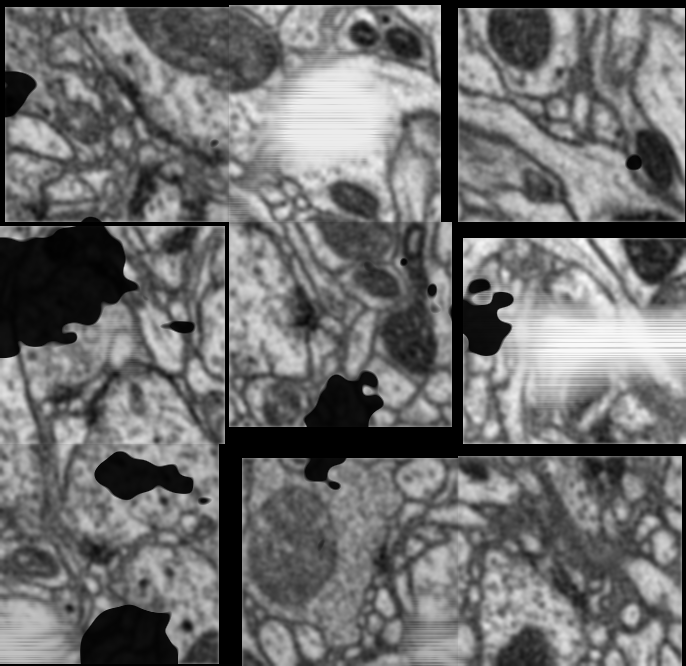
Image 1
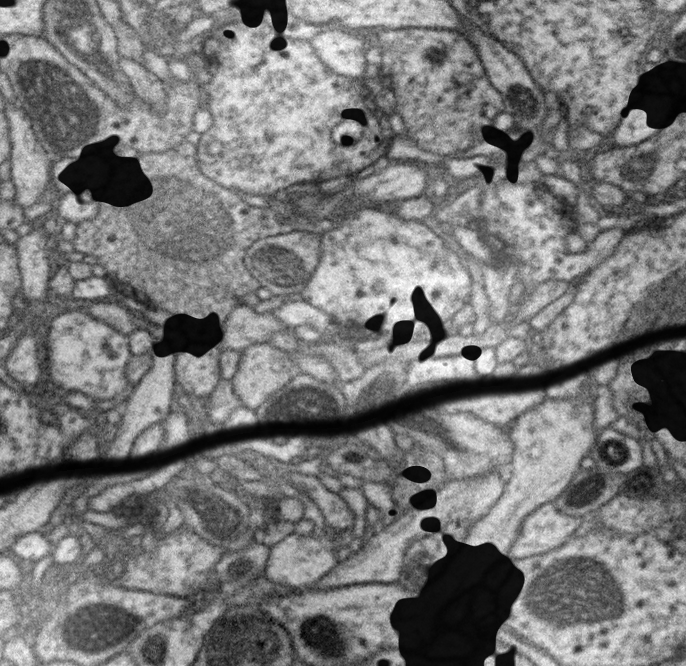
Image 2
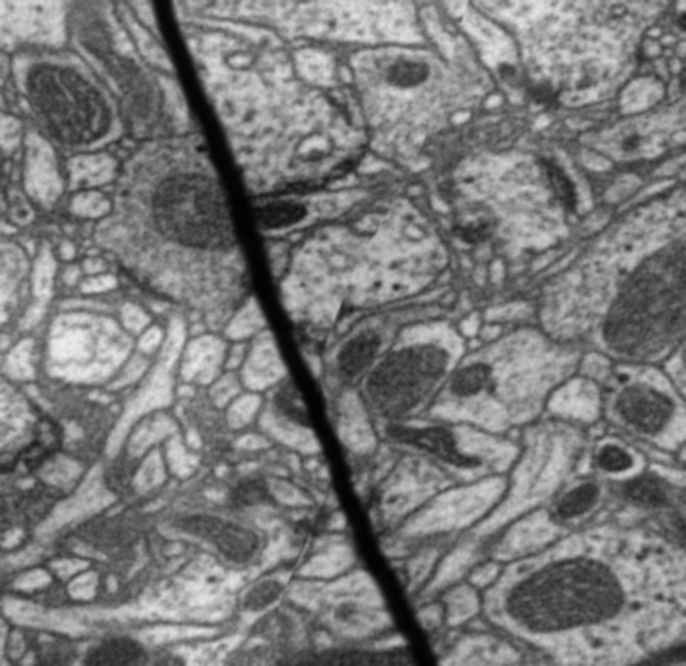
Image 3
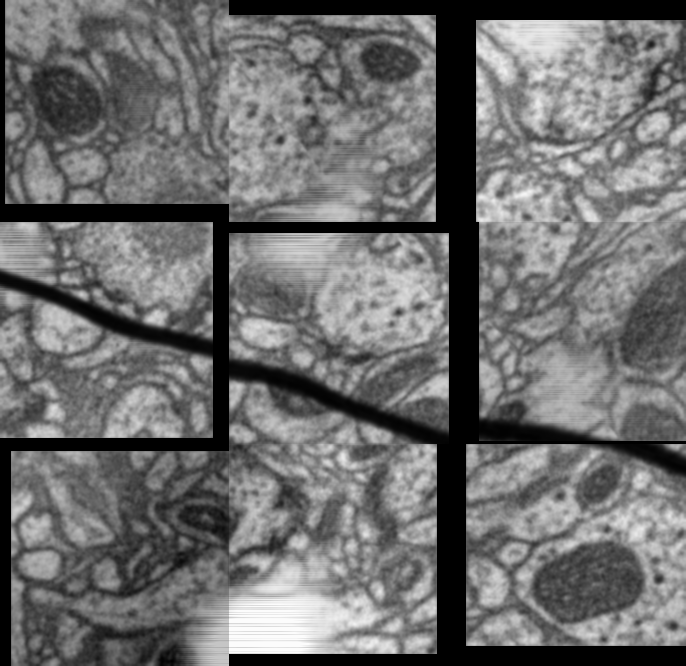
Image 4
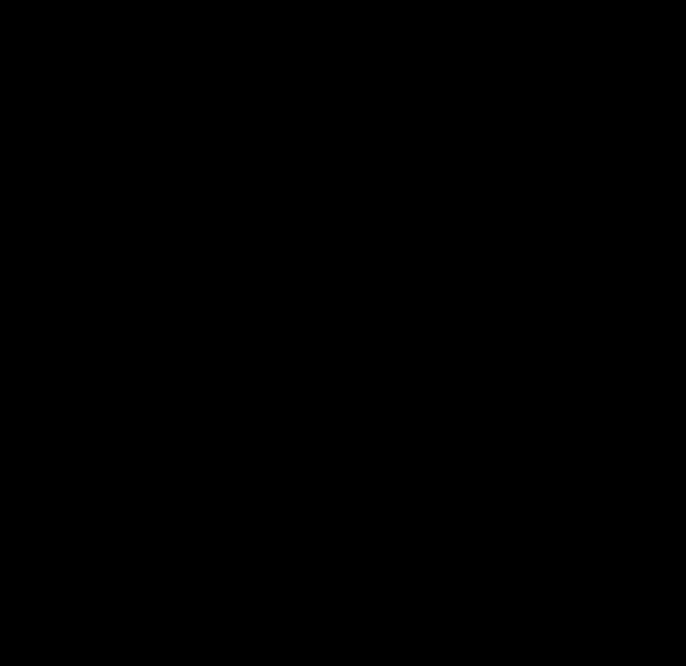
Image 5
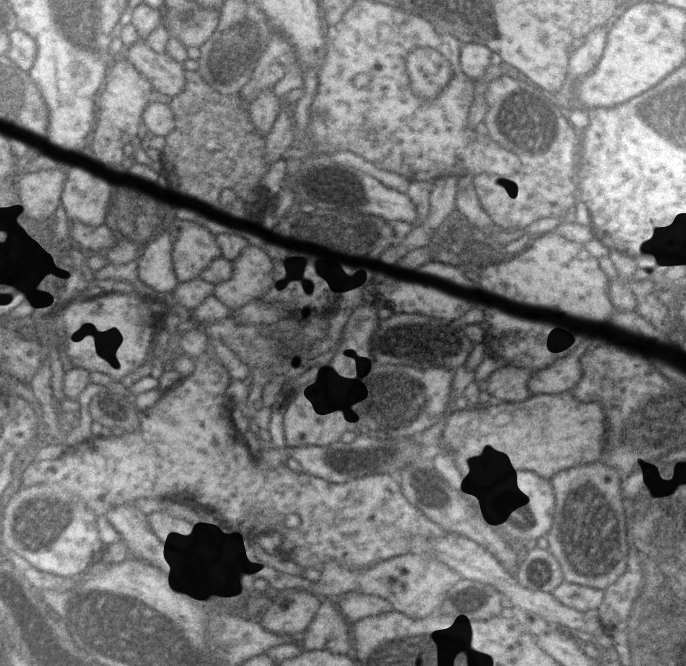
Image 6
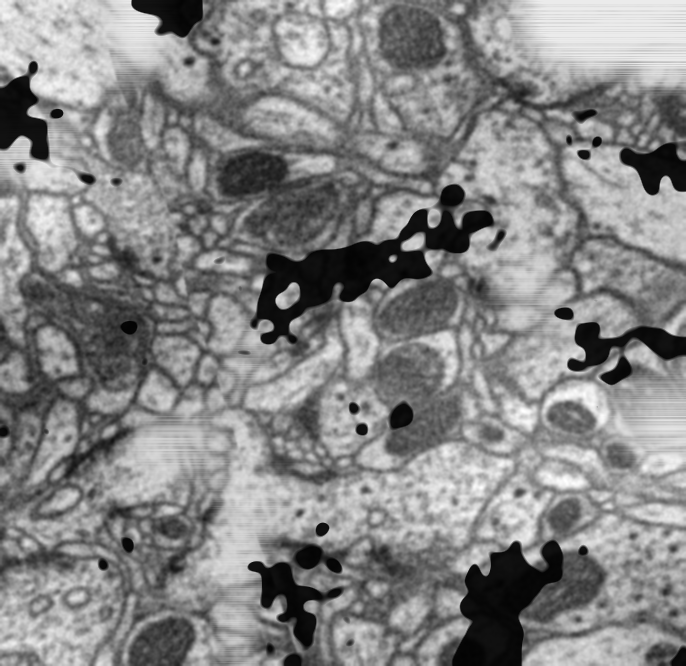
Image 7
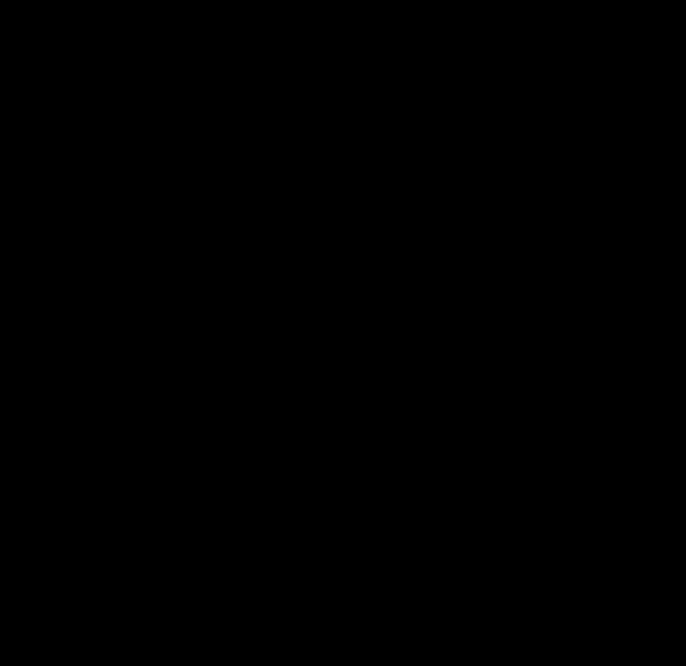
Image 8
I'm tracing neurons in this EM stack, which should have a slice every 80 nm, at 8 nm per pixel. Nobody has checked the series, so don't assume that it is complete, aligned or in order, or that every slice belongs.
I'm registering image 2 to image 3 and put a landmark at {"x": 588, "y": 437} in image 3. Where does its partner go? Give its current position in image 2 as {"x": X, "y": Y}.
{"x": 589, "y": 430}

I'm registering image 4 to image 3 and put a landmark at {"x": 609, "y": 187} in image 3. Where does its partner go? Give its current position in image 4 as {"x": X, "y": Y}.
{"x": 617, "y": 221}

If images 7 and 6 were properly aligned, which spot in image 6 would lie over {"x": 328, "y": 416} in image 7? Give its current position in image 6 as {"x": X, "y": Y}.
{"x": 297, "y": 400}

